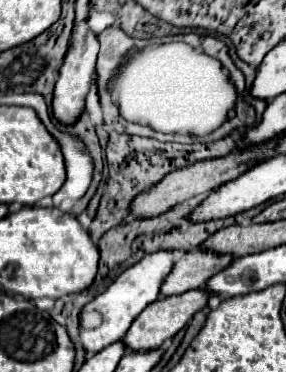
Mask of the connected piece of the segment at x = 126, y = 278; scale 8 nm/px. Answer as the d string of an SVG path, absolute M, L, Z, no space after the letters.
M157 251L153 255L145 255L139 263L135 263L133 267L125 269L109 287L105 293L97 295L93 301L89 301L85 305L85 311L97 311L101 313L101 325L95 329L81 329L79 331L79 339L85 347L85 355L95 355L99 351L103 351L105 347L109 347L115 341L121 341L127 333L127 329L131 327L133 319L159 297L159 287L161 281L169 275L173 267L173 253L171 251Z

